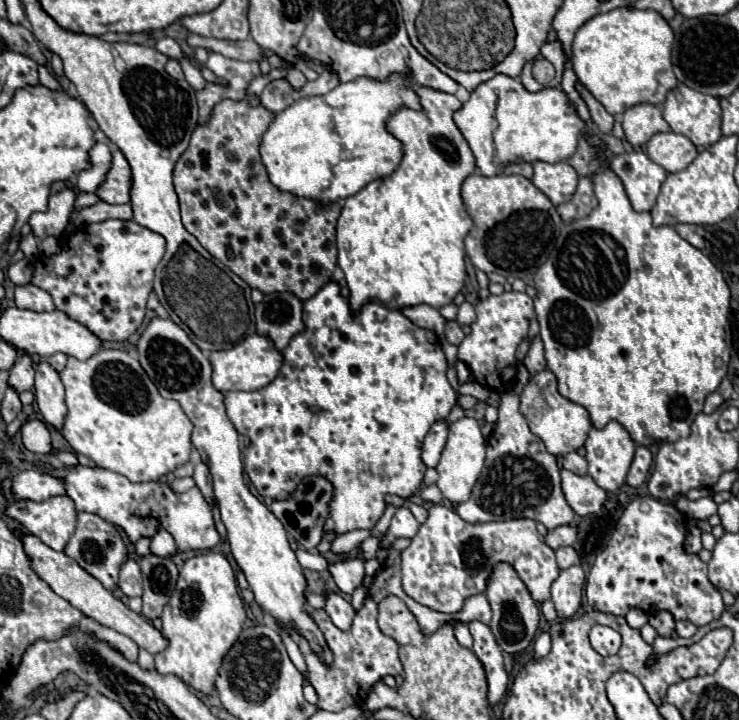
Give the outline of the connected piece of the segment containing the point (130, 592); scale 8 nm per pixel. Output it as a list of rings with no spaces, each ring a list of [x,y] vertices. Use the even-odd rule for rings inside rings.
[[[126,560],[120,566],[120,580],[118,580],[118,588],[126,594],[126,596],[142,596],[142,574],[140,574],[140,566],[136,564],[136,560]]]

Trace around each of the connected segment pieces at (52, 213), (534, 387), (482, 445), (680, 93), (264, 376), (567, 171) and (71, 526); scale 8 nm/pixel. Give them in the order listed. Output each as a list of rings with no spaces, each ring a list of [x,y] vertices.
[[[64,188],[62,192],[56,192],[50,196],[48,210],[46,212],[34,212],[30,216],[30,226],[32,232],[38,240],[44,240],[48,236],[60,236],[64,228],[68,226],[70,214],[74,210],[74,190]]]
[[[548,368],[538,372],[520,392],[520,412],[526,418],[530,430],[546,444],[548,452],[554,456],[562,456],[582,448],[592,428],[588,412],[580,404],[570,402],[558,392],[558,380]]]
[[[460,418],[458,422],[454,422],[448,430],[448,442],[442,450],[442,458],[436,466],[438,472],[438,488],[442,490],[444,498],[448,498],[452,504],[464,502],[468,500],[472,486],[476,484],[482,468],[484,468],[484,461],[486,456],[486,440],[480,432],[480,424],[474,418]]]
[[[678,84],[674,90],[668,92],[666,102],[662,106],[662,114],[664,114],[664,120],[670,124],[670,128],[676,134],[684,134],[696,146],[708,148],[722,138],[722,132],[720,132],[720,104],[714,96],[708,96],[708,94],[702,94],[702,92],[696,92],[696,90],[688,88],[684,84]]]
[[[252,334],[248,338],[244,338],[240,344],[236,344],[230,350],[222,350],[222,352],[214,352],[210,356],[214,374],[212,374],[212,384],[220,390],[220,392],[228,392],[228,390],[260,390],[264,386],[268,386],[278,374],[280,368],[284,364],[284,354],[280,350],[276,350],[274,342],[268,336],[260,336],[260,334]]]
[[[534,162],[534,186],[542,190],[554,206],[566,202],[576,192],[578,174],[576,170],[566,162]]]
[[[52,496],[46,502],[34,504],[34,508],[22,508],[22,502],[12,502],[12,506],[6,510],[6,514],[12,516],[30,534],[38,536],[46,546],[50,546],[54,550],[64,550],[68,538],[76,530],[76,508],[74,508],[72,498],[68,498],[68,496]]]

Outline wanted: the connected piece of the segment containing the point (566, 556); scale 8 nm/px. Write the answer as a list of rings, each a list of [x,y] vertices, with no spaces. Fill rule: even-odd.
[[[572,546],[558,548],[558,550],[556,550],[556,560],[558,560],[558,566],[560,566],[560,568],[568,568],[568,566],[580,564],[580,556],[578,556],[578,552],[576,552]]]

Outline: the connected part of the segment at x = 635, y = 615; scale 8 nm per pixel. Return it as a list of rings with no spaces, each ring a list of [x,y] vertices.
[[[632,608],[628,614],[626,614],[626,620],[632,628],[642,628],[646,622],[648,622],[648,616],[640,610],[640,608]]]

